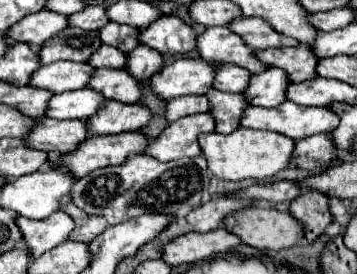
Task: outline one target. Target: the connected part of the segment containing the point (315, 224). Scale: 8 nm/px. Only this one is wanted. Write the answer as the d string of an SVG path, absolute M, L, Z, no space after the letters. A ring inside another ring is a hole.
M300 193L290 201L290 215L304 225L304 239L312 243L332 223L328 197L320 193Z

